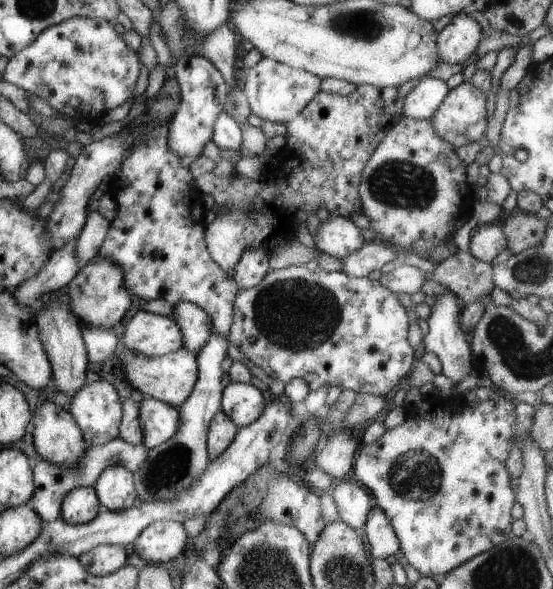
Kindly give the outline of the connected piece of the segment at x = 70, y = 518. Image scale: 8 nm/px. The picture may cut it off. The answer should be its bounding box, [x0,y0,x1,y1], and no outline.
[61,486,103,525]

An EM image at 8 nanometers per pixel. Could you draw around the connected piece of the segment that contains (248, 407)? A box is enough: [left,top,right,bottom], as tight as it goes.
[221,382,266,429]

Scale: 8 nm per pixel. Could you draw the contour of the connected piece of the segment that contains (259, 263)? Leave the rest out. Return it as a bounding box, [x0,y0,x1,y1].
[232,248,269,289]

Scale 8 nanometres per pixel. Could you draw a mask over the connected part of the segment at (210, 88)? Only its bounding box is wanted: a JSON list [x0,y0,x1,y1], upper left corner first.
[168,56,230,156]

